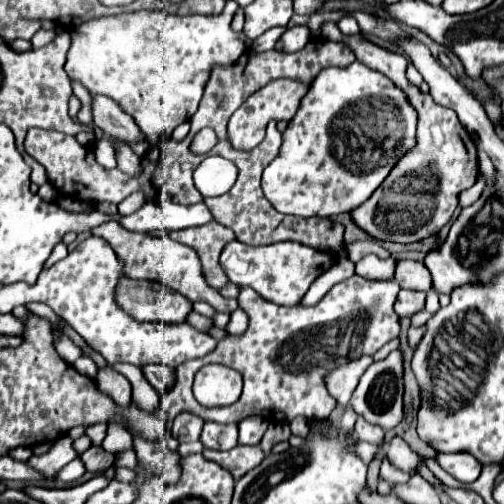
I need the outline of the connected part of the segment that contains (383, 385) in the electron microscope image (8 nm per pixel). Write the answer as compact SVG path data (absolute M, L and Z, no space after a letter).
M397 348L385 360L373 362L363 372L363 376L359 378L359 384L353 392L351 406L365 420L381 426L383 430L391 430L403 420L403 392L405 392L405 386L403 386L403 352Z

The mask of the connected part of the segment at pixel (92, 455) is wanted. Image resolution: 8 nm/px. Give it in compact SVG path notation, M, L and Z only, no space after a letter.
M91 446L89 450L85 450L85 452L81 454L81 460L83 460L83 464L85 464L85 468L87 468L89 472L93 472L93 474L103 474L107 468L113 466L115 456L109 454L109 452L105 452L105 450L99 448L99 446Z

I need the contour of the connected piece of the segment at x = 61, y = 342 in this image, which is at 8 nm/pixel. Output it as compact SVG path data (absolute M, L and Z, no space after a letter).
M59 336L57 344L55 344L55 350L67 364L73 364L81 356L81 350L67 336Z

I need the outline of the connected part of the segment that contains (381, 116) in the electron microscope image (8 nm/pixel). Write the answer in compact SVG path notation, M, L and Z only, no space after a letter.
M357 60L343 68L325 68L313 80L309 94L301 100L301 108L283 132L281 154L263 172L263 194L281 214L329 218L351 212L365 202L377 186L381 186L389 170L397 164L397 158L413 146L415 130L417 112L409 106L405 94L389 82L389 78L383 78L383 74Z

